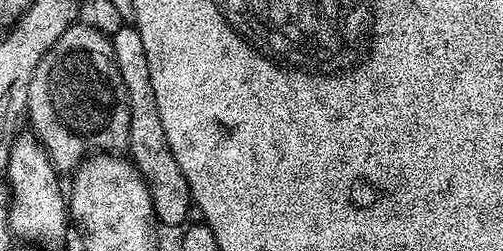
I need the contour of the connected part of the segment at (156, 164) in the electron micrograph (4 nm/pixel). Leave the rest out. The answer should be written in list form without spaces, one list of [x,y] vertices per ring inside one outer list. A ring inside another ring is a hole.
[[[126,25],[110,38],[116,67],[122,73],[130,105],[127,154],[146,181],[146,189],[152,198],[157,224],[164,226],[165,223],[168,227],[183,228],[189,222],[188,214],[194,206],[192,194],[190,185],[186,185],[186,177],[182,174],[178,161],[174,161],[174,153],[170,153],[170,141],[166,141],[166,132],[162,129],[162,117],[158,117],[158,101],[154,101],[154,85],[150,85],[150,65],[146,62],[146,48],[142,45],[142,37],[134,25]]]

